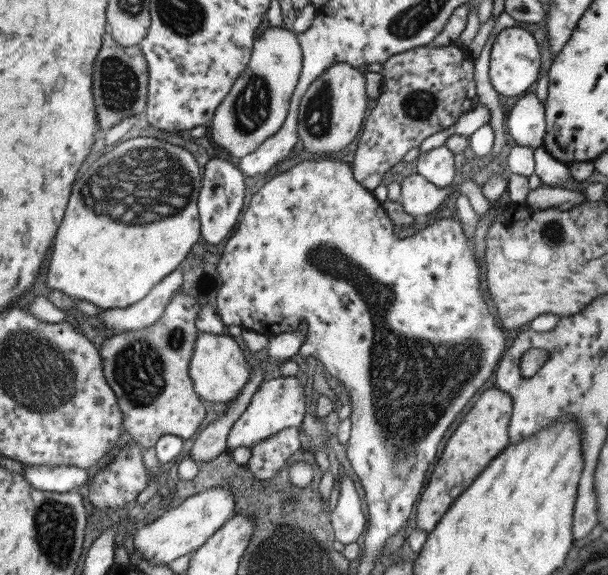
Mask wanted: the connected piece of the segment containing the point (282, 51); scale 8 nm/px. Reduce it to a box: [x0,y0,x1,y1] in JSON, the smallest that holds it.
[206,23,303,161]

